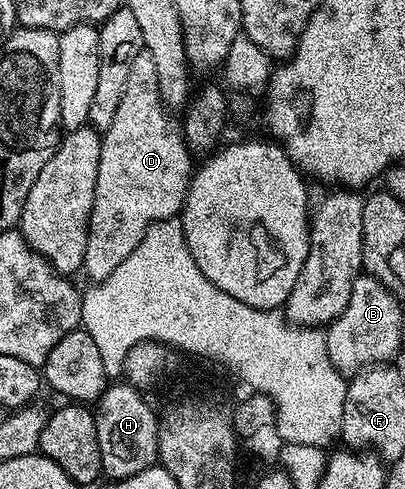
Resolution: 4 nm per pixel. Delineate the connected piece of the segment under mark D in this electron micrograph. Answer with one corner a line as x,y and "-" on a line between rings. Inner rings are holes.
148,50
134,57
122,101
114,112
114,123
100,140
98,181
88,222
86,257
82,268
92,281
110,277
142,241
146,229
183,212
184,198
194,174
193,156
181,128
168,123
169,112
159,96
158,75

